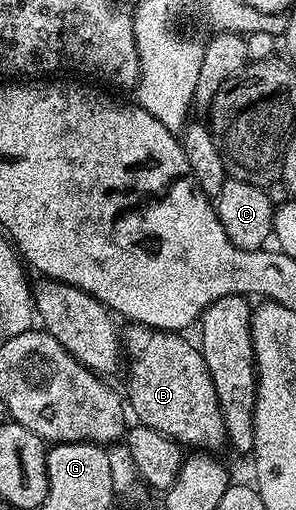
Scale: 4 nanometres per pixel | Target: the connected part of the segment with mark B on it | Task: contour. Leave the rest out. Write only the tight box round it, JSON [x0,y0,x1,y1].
[121,323,227,450]

